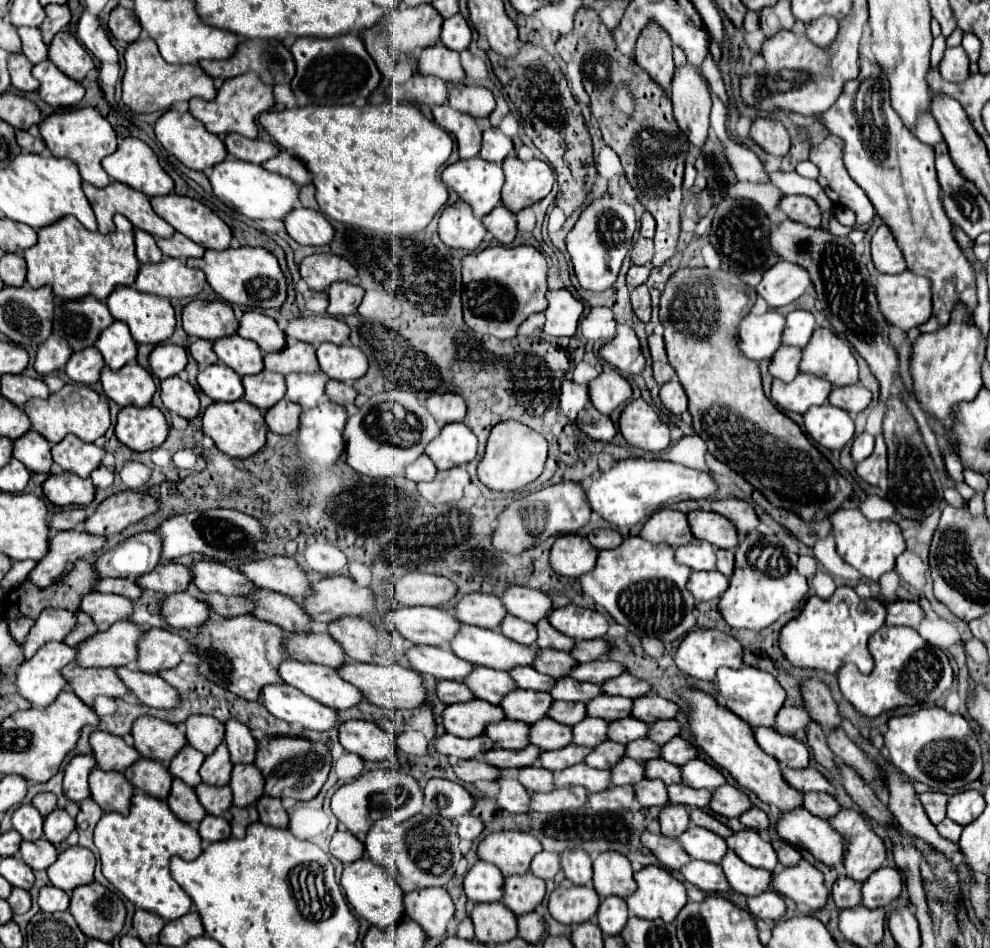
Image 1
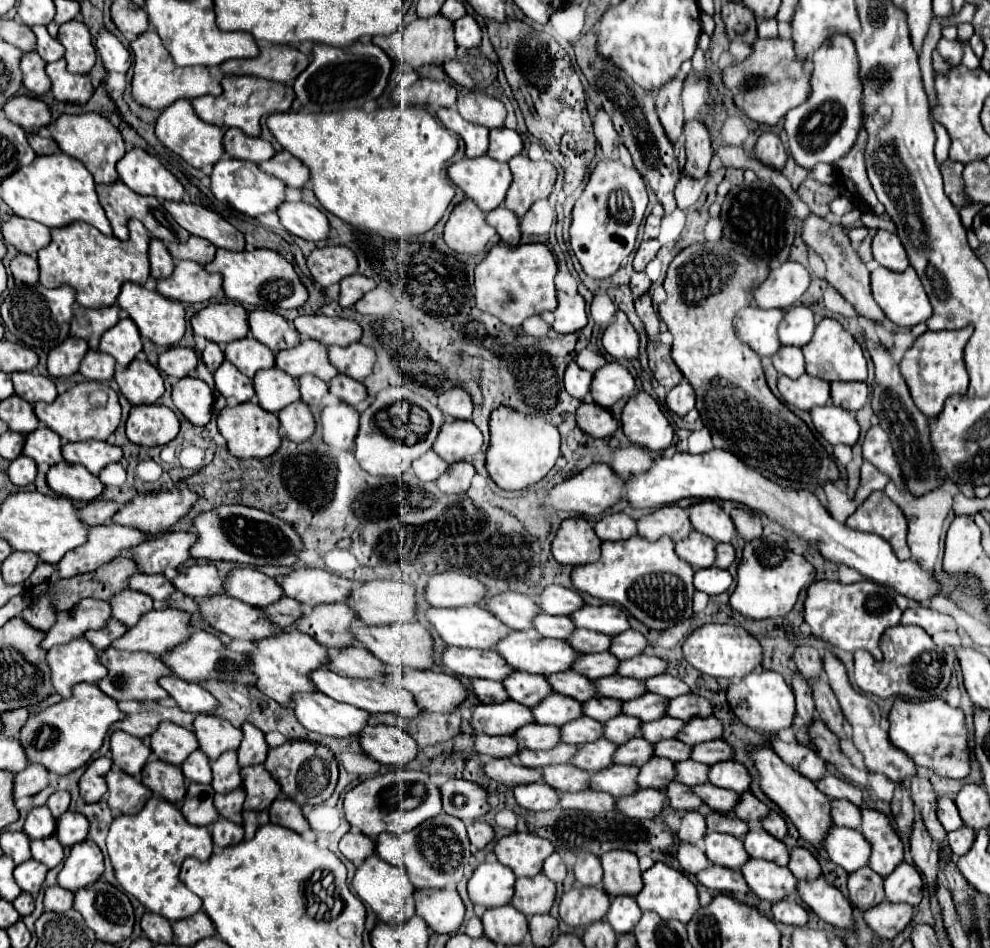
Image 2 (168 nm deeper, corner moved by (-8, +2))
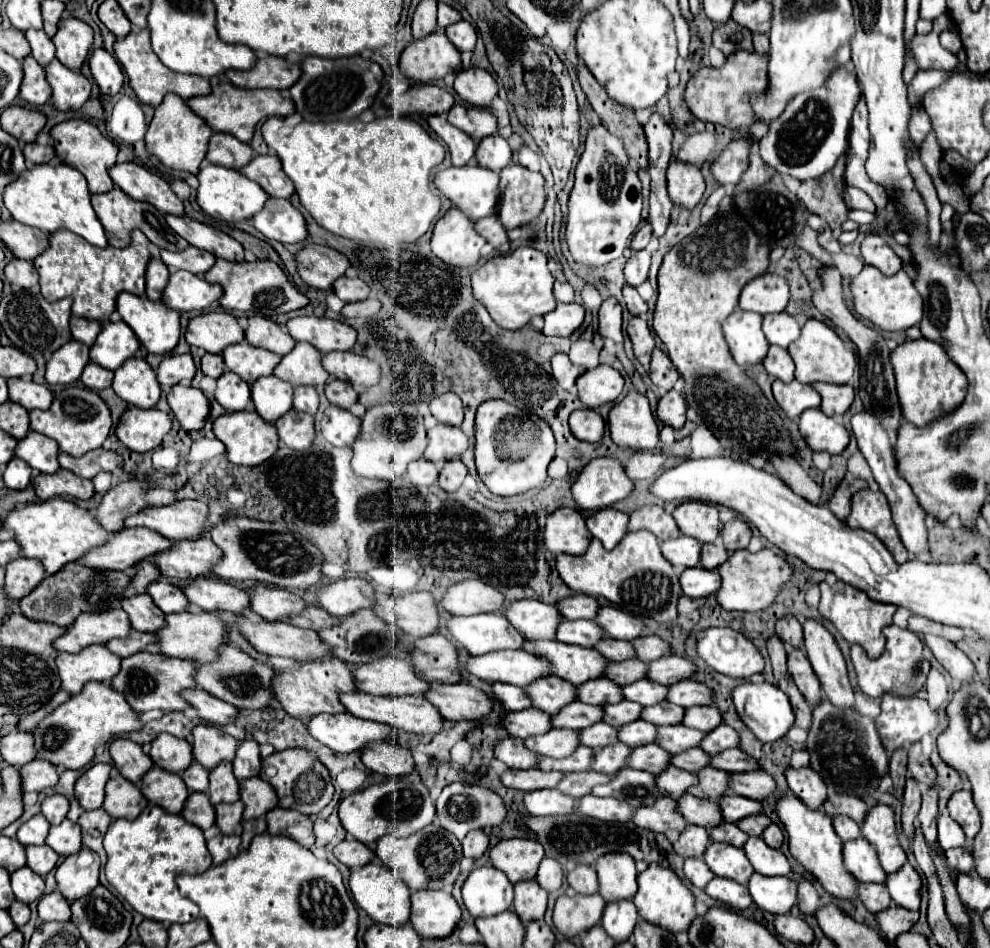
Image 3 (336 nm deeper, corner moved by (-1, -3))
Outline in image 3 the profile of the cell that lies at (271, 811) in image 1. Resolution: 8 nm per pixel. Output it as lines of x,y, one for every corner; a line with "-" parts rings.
285,808
269,810
267,812
267,832
287,836
305,848
311,848
315,842
313,822
309,820
309,816
297,810
285,810

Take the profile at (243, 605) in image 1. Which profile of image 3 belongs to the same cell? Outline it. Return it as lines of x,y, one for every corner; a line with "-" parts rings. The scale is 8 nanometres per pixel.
307,606
305,614
299,614
297,618
291,620
295,626
301,626
301,628
313,628
315,632
323,630
325,626
337,626
339,618
331,616
331,614
325,614
321,608
317,606

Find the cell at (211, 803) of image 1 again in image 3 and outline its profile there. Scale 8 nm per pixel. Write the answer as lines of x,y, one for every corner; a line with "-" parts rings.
243,802
235,804
217,804
215,806
215,824
219,826
221,834
235,834
241,824
243,814

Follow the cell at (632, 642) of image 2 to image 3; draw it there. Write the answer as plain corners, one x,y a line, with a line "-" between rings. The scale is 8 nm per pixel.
641,636
641,638
635,638
631,644
633,644
635,652
637,652
637,658
641,658
643,662
653,662
653,660
657,660
661,656
671,654
669,642
661,640
659,636

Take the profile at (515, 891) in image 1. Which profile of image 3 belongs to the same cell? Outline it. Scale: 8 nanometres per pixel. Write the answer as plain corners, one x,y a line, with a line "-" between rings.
535,880
517,882
513,908
523,924
529,924
533,920
541,920
547,910
547,892

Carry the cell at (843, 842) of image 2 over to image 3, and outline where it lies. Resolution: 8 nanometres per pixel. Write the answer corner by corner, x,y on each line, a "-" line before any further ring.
861,836
857,840
845,842
843,846
843,860
847,870
859,880
859,882
877,882
883,884
887,880
885,870
879,864
877,850

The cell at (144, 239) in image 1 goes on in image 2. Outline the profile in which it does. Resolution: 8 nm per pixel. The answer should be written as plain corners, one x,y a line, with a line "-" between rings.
156,237
150,239
148,255
150,255
150,265
152,265
152,277
154,279
168,277
174,271
174,259
172,259
172,255
168,253
166,245
160,239
156,239

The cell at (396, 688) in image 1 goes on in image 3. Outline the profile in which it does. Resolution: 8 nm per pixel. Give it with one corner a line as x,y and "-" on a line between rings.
433,684
425,698
439,708
443,718
457,720
481,720
493,710
493,700
471,684

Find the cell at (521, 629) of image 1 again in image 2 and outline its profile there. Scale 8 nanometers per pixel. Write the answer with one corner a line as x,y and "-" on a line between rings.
538,613
534,617
532,625
540,635
556,637
556,639
566,639
574,631
574,625
572,625
572,621
568,621
568,617
552,617
552,615
544,615
544,613

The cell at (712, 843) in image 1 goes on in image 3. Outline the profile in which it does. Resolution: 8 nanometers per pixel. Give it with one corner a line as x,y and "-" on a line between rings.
711,844
703,856
707,866
713,870
715,876
723,876
729,880
735,880
739,884
747,884
751,874
755,872
753,866
749,866
749,860
745,858
745,852
741,848
725,846
725,844

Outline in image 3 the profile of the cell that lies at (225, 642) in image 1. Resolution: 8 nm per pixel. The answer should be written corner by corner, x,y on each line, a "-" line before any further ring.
327,658
327,660
315,660
315,662
303,662
297,670
283,670
277,672
273,680
273,692
277,702
283,706
283,710
295,718
311,718
321,712
347,712
345,706
341,706
339,694
345,692
357,692
357,686
353,682
353,672
349,666
345,666
339,658

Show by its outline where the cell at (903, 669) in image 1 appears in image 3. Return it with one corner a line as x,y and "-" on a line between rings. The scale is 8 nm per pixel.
887,626
883,630
885,638
887,638
887,648
885,652
877,658
871,660
867,658
865,650
859,644
851,646
851,660
853,666
857,670
857,682
863,694
871,696
871,698
879,698
883,694
895,694
895,696
913,696
917,694
927,678
927,662
923,658
923,642
921,638
905,628
899,626

